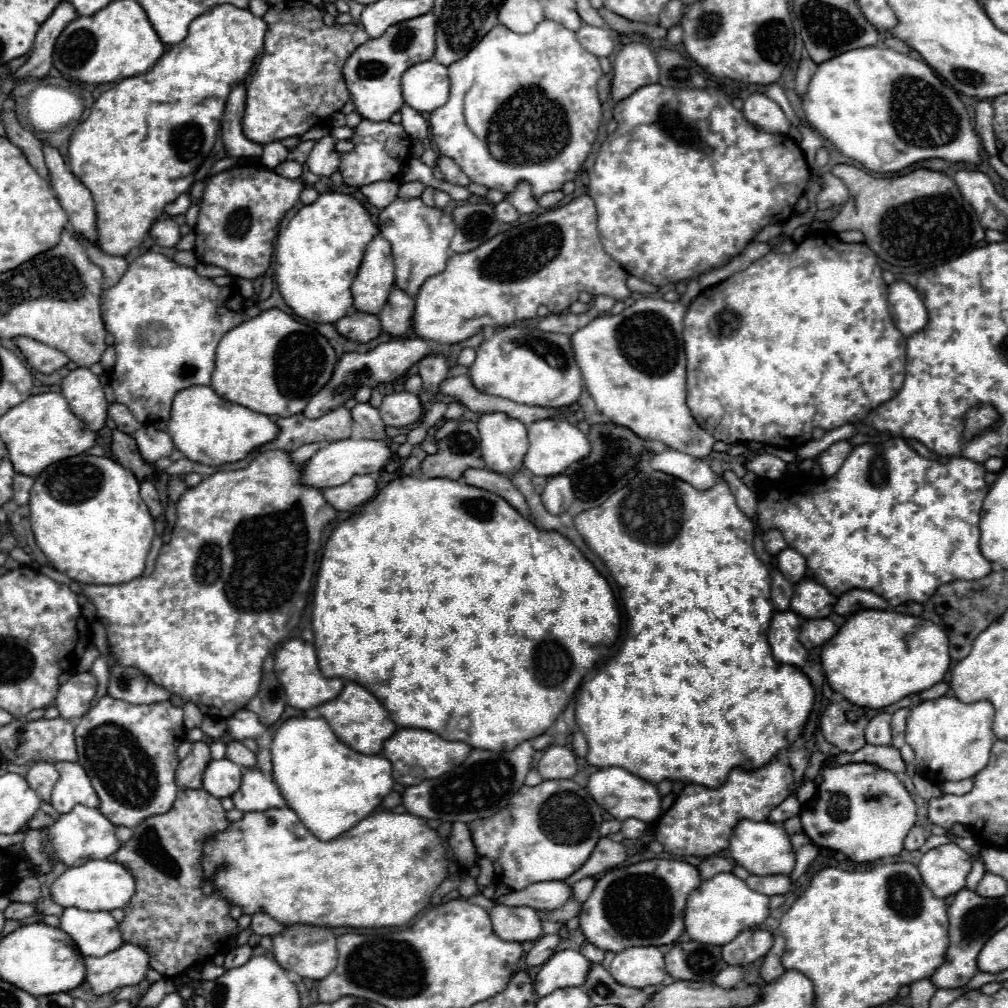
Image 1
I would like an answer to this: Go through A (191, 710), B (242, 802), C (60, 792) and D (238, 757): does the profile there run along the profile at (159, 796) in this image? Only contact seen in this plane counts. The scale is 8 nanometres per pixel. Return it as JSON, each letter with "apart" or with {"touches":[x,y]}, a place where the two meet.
{"A":{"touches":[183,718]},"B":"apart","C":{"touches":[91,782]},"D":"apart"}

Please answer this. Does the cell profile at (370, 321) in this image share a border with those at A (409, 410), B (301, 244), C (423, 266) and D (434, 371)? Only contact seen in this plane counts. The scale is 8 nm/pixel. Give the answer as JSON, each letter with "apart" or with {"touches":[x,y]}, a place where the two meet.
{"A":"apart","B":{"touches":[342,316]},"C":"apart","D":"apart"}

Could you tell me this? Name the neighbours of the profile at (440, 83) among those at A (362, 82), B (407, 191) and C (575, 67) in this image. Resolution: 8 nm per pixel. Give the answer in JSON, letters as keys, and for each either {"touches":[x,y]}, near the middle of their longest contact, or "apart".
{"A":{"touches":[403,73]},"B":"apart","C":{"touches":[449,92]}}

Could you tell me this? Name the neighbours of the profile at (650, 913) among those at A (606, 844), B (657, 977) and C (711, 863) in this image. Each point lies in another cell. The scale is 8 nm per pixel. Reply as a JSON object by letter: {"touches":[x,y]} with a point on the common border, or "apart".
{"A":{"touches":[611,869]},"B":{"touches":[636,946]},"C":{"touches":[698,871]}}

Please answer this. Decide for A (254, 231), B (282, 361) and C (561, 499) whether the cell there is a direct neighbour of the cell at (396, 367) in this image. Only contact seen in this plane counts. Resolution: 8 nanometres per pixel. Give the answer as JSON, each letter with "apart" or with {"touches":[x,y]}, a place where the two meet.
{"A":"apart","B":{"touches":[322,386]},"C":"apart"}

